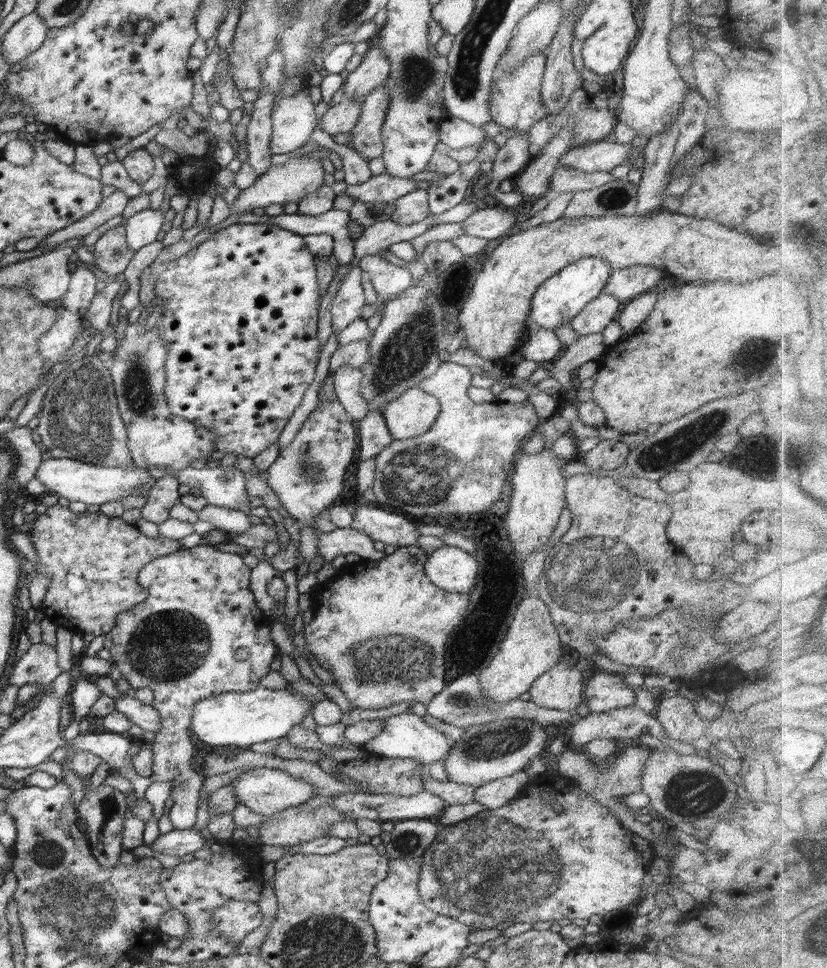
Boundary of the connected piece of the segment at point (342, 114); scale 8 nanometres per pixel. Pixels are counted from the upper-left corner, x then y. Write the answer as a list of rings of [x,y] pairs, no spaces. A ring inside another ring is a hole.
[[[343,99],[340,103],[330,107],[322,116],[320,128],[331,136],[350,133],[358,124],[362,100]]]

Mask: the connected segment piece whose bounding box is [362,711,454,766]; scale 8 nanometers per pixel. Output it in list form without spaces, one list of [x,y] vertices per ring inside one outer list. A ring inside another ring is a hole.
[[[408,711],[385,718],[380,734],[377,734],[372,738],[372,741],[366,742],[362,746],[362,749],[374,755],[390,758],[418,759],[420,764],[426,766],[437,760],[444,760],[450,754],[452,748],[454,748],[454,742],[451,741],[450,737],[436,731],[422,717]]]

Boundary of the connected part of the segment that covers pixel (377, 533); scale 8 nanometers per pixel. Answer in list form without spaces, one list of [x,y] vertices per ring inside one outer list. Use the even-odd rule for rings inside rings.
[[[358,504],[354,510],[354,520],[349,528],[366,534],[372,541],[380,541],[397,548],[416,546],[420,534],[416,525],[408,522],[398,513],[386,512],[381,508],[371,508],[370,504]]]

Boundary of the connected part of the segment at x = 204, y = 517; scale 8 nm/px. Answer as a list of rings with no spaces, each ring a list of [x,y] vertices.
[[[208,504],[203,510],[198,510],[195,513],[199,520],[210,523],[215,530],[220,530],[225,534],[242,535],[254,526],[250,518],[240,510],[230,510],[230,508],[220,508],[220,506]]]

